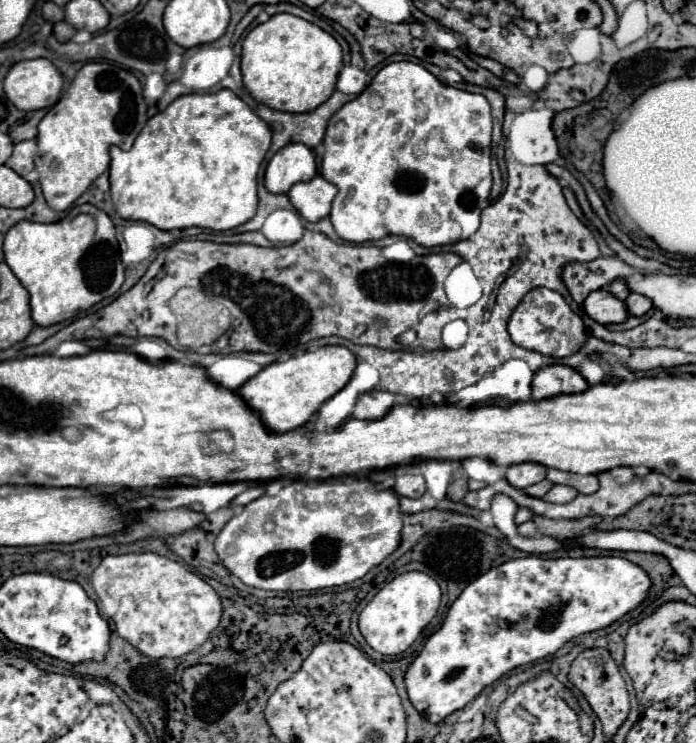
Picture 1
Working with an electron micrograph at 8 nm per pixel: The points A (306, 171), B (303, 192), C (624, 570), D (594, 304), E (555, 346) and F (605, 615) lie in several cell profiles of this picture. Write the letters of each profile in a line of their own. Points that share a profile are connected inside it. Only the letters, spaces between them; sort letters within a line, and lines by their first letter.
A
B
C F
D
E

